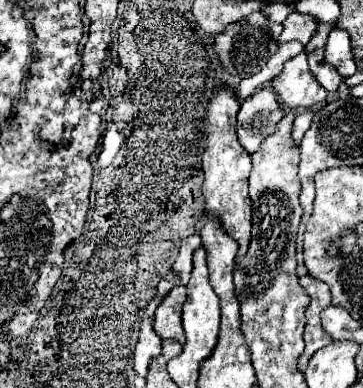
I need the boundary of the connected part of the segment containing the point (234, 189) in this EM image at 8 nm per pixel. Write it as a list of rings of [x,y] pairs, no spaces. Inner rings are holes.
[[[218,87],[208,109],[206,109],[206,123],[208,123],[208,145],[204,151],[204,185],[202,185],[202,197],[204,197],[204,213],[208,217],[218,217],[222,229],[228,237],[238,241],[238,257],[236,261],[242,261],[250,247],[250,229],[252,229],[252,201],[248,197],[248,175],[252,169],[250,155],[242,149],[242,145],[236,139],[236,115],[238,115],[238,99],[232,89]]]

